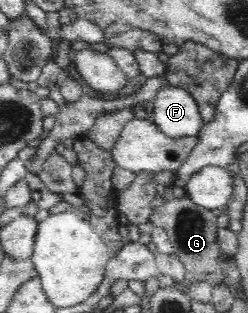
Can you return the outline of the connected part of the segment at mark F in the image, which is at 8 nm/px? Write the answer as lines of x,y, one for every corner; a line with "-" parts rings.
162,86
153,100
156,126
172,138
198,136
204,126
201,110
182,86

